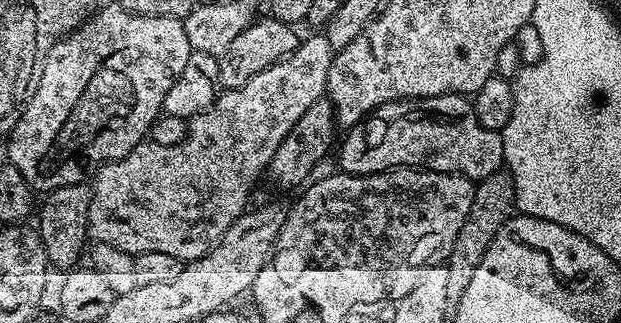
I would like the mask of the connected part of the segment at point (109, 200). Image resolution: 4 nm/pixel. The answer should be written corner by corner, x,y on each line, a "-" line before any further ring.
314,32
311,38
303,37
296,49
287,58
282,58
276,64
264,68
264,72
256,72
256,76
252,76
252,80
248,80
240,88
223,89
207,110
189,119
186,136
178,145
165,146
164,144
156,144
152,140
143,140
135,150
128,152
128,156
117,158
115,162
107,162
105,166
98,167
92,178
92,189
90,192
89,237
94,242
103,242
112,248
122,250
126,254
164,252
167,256
176,256
183,264
195,262
196,259
204,257
221,240
224,232
228,232
230,225
241,214
246,213
248,209
246,201
250,198
250,189
253,188
254,181
261,174
263,177
264,171
270,165
272,156
276,156
276,148
280,148
280,140
284,140
284,136
288,136
288,132
292,132
292,128
296,128
296,120
300,120
300,116
304,116
304,112
308,112
308,107
316,104
316,100
324,97
326,85
328,84
328,72
332,68
332,60
335,53
336,51
332,48
332,44
328,44
325,33

